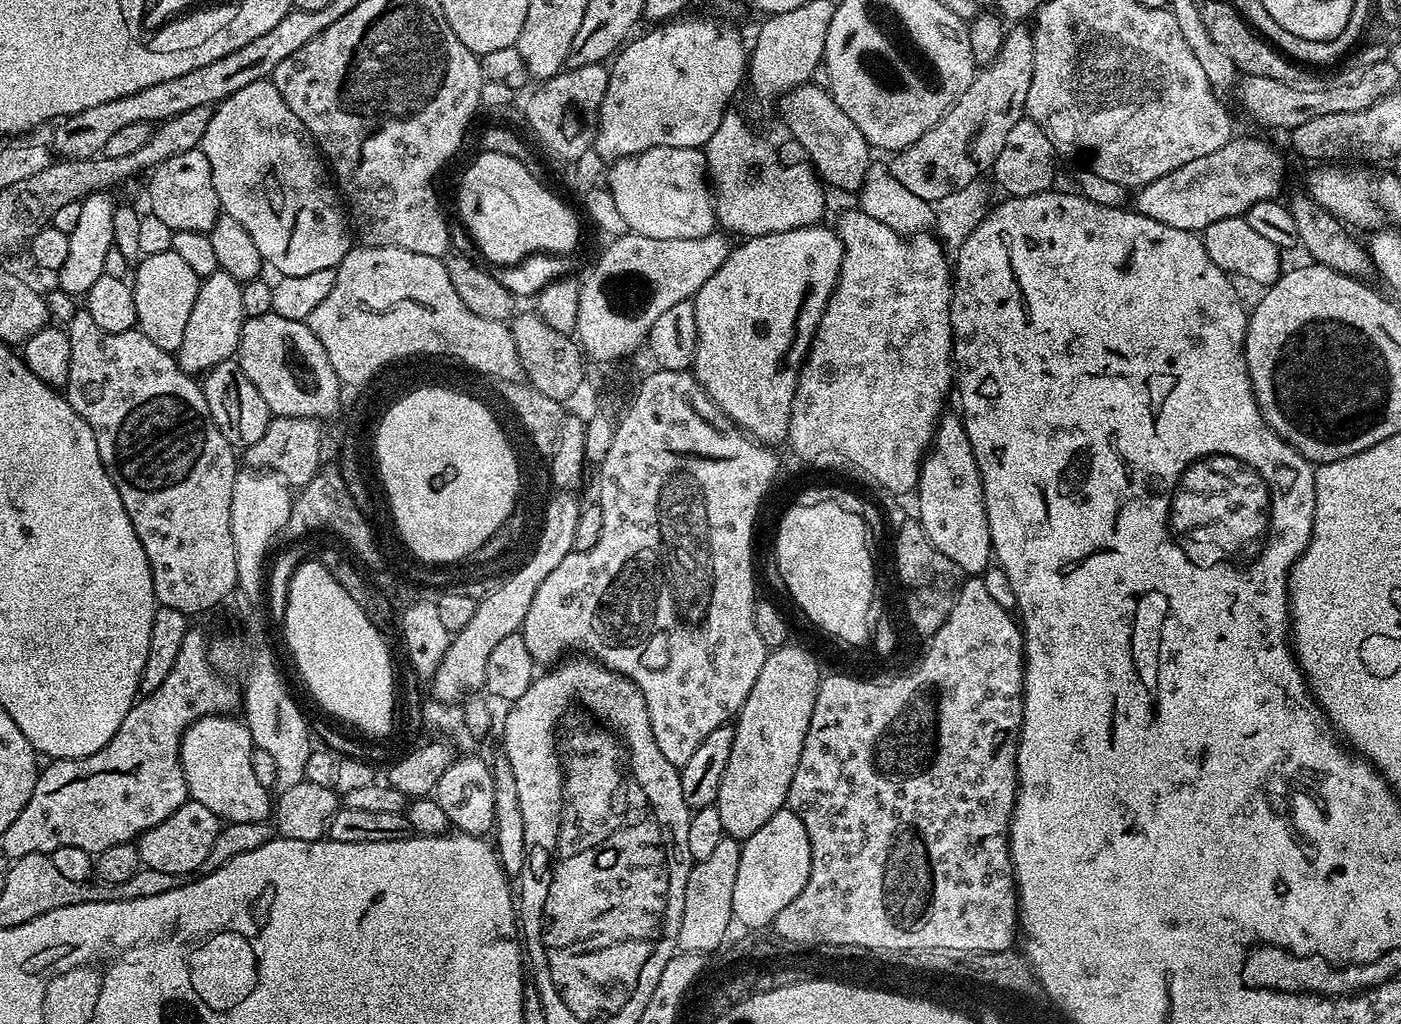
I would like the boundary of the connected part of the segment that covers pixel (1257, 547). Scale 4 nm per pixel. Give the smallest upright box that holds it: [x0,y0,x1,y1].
[1170,452,1276,572]

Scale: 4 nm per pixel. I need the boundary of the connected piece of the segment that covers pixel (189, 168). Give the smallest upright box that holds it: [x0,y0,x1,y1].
[148,147,222,233]

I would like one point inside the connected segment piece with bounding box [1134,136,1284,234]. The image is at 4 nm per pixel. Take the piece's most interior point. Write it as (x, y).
(1224, 184)

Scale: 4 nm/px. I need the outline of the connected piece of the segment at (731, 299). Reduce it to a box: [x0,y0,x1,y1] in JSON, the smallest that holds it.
[690,222,844,446]

